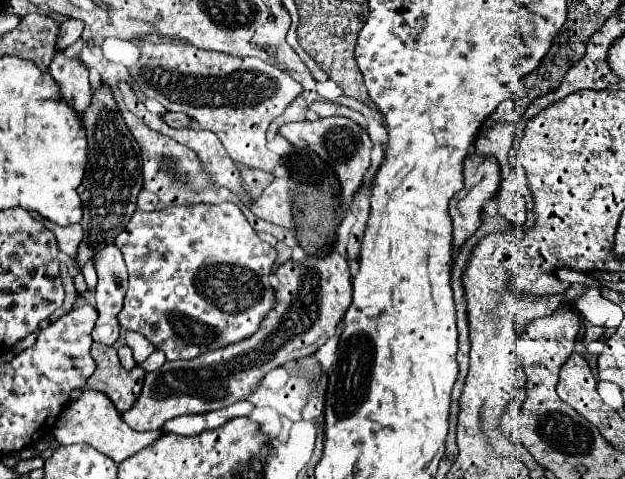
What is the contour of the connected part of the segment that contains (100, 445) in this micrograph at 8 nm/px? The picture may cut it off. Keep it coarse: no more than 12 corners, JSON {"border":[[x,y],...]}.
{"border":[[86,391],[60,413],[61,445],[86,443],[122,463],[162,431],[136,433],[112,401]]}

